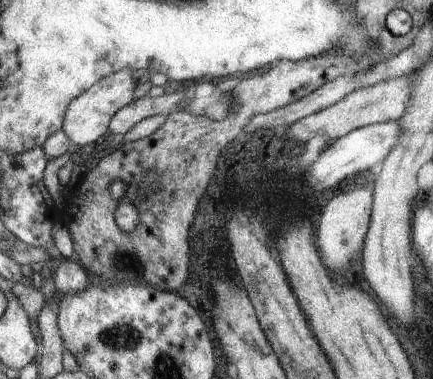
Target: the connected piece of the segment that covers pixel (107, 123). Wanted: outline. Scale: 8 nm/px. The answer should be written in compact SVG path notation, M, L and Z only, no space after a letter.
M132 68L119 70L109 77L98 82L92 90L88 90L80 98L77 98L70 106L69 113L66 115L65 127L66 134L70 136L70 140L78 146L86 146L98 142L108 130L111 130L111 124L114 117L123 108L134 102L134 71Z

